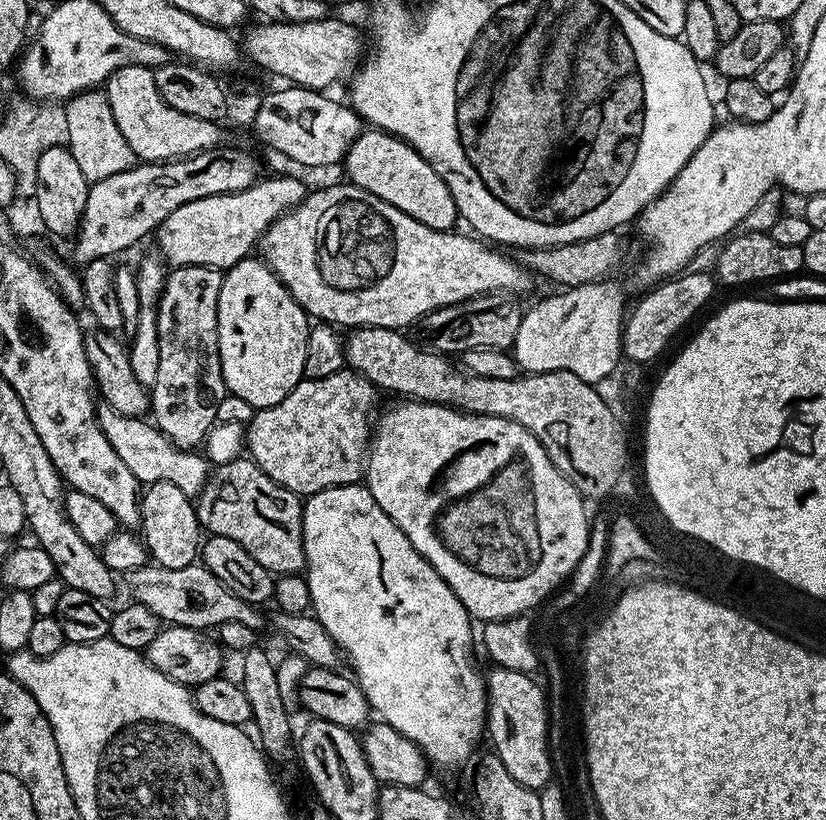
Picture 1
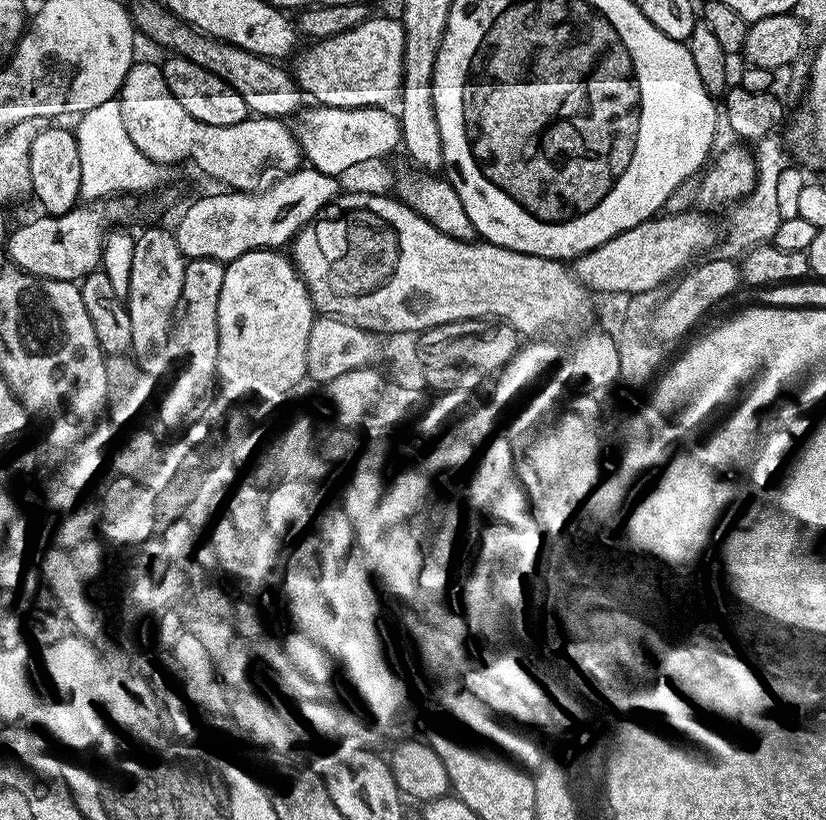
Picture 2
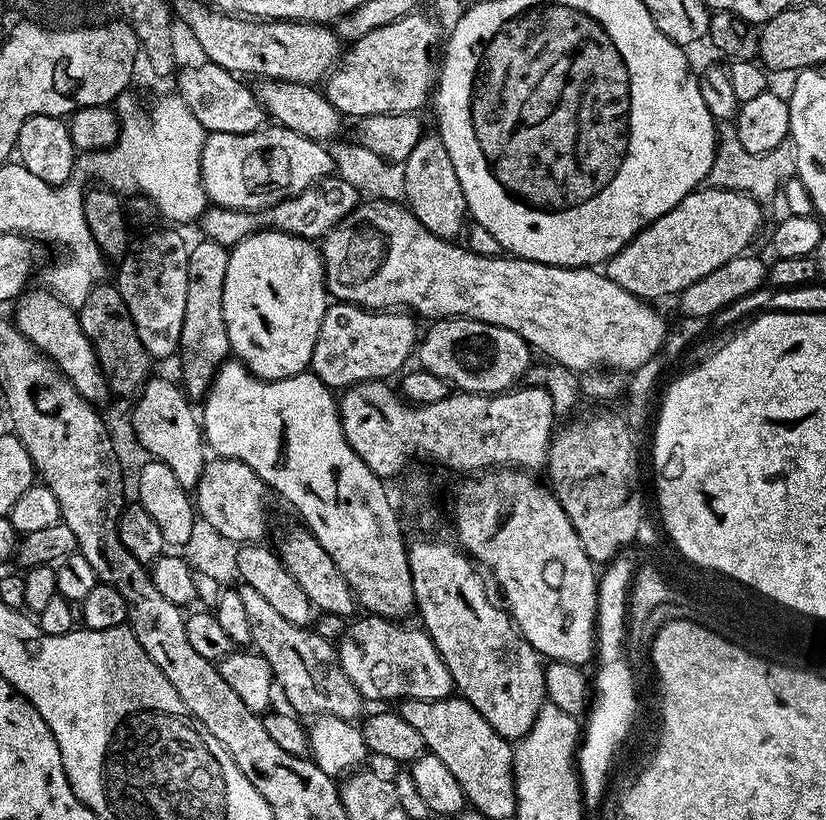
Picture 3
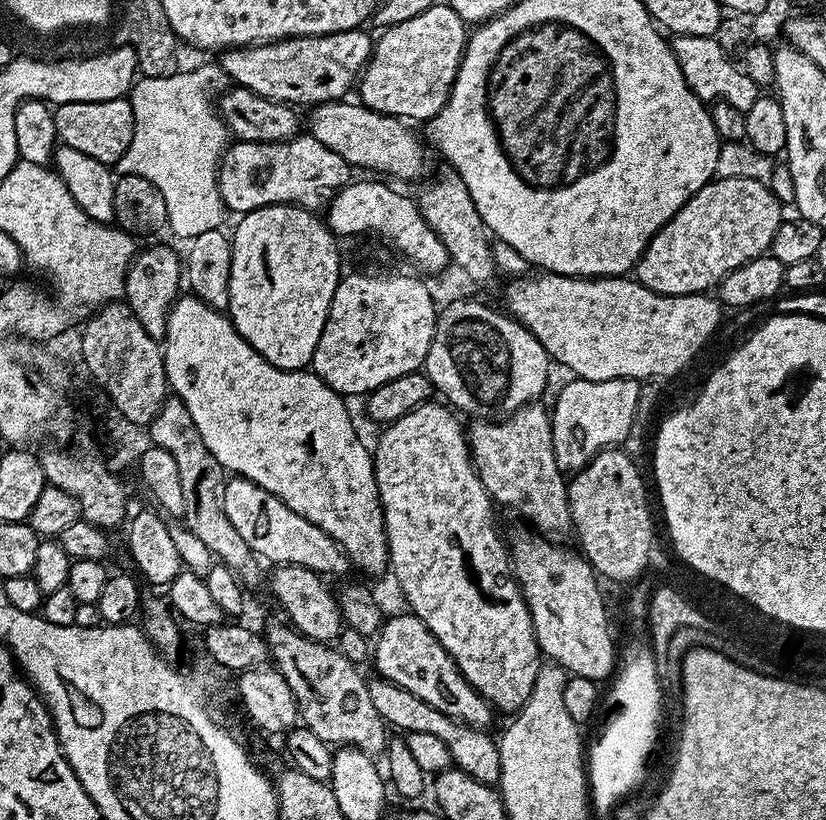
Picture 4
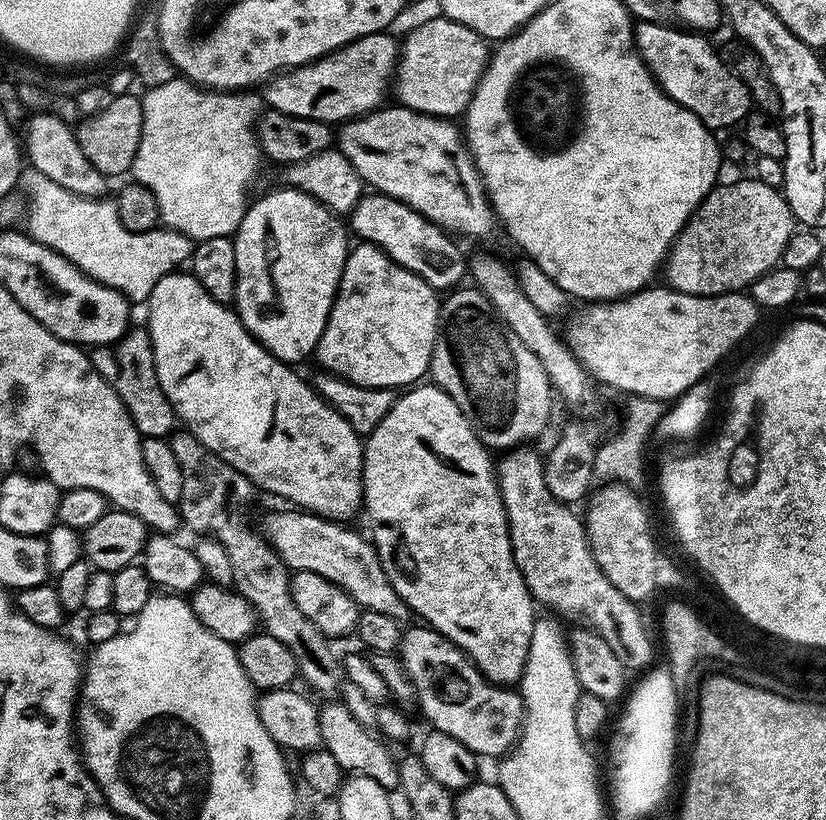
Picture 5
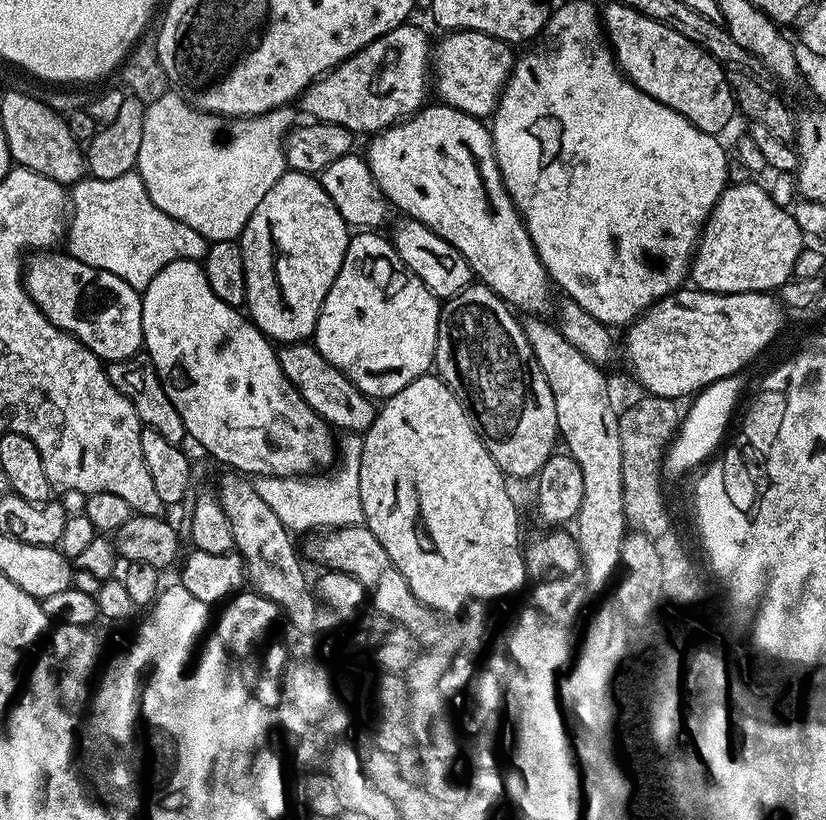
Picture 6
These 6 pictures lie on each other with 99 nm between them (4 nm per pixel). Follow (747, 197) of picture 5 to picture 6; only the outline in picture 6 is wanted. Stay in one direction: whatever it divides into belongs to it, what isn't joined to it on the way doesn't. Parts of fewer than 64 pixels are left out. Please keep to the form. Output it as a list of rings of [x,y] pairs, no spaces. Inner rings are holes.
[[[757,182],[729,183],[718,198],[714,210],[704,223],[704,231],[692,254],[690,280],[702,292],[767,292],[775,293],[787,280],[793,279],[794,261],[806,247],[806,233],[796,220]]]

